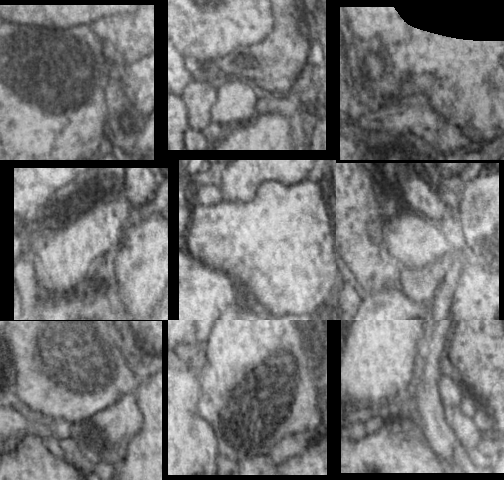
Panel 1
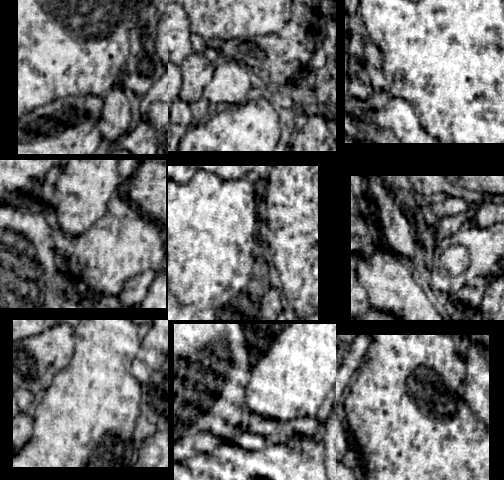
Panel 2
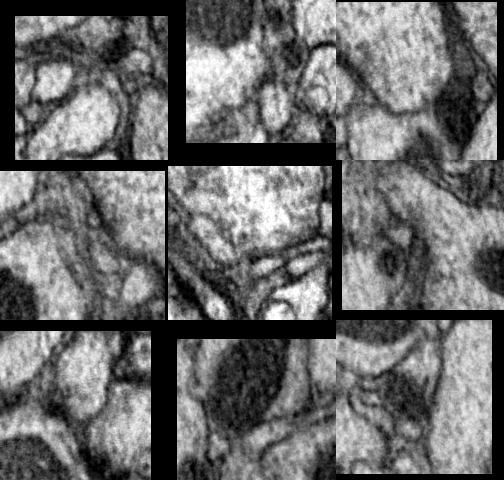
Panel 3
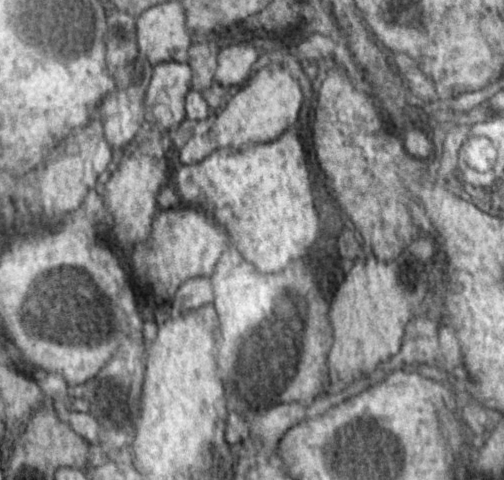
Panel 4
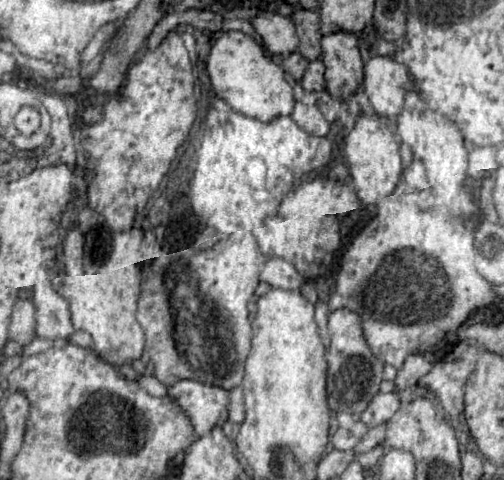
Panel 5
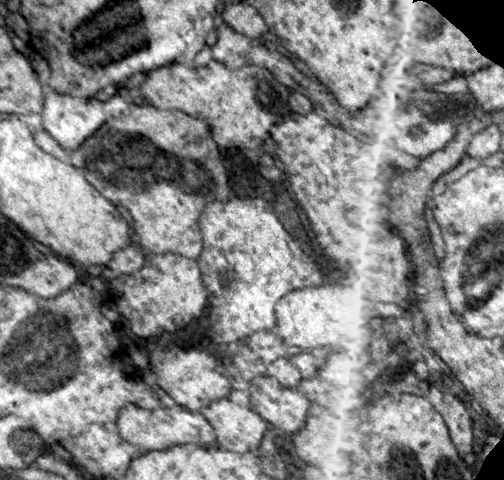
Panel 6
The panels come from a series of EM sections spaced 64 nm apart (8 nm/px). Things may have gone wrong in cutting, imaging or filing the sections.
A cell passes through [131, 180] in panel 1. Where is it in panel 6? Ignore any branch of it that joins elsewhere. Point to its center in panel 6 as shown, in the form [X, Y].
[239, 428]

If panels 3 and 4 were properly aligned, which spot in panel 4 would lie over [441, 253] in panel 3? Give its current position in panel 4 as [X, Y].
[463, 264]

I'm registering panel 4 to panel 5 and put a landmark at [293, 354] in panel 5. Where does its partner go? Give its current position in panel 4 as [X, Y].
[177, 374]

